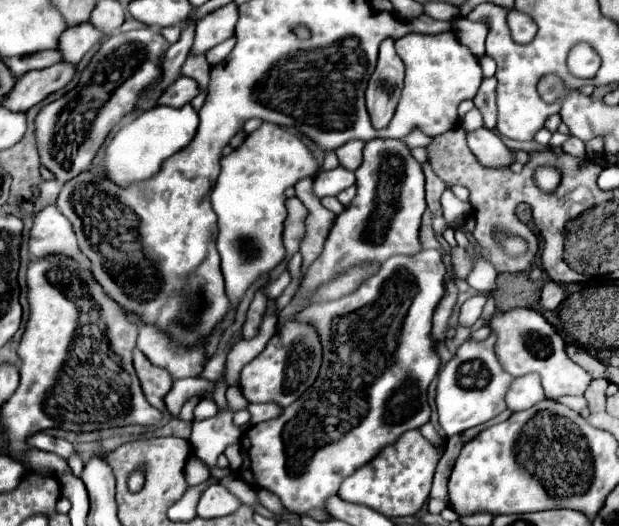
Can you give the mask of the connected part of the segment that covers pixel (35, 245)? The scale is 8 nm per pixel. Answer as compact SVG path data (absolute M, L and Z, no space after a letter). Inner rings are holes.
M47 206L39 214L35 214L29 252L31 258L45 258L47 254L63 254L75 258L91 274L91 262L79 250L73 226L57 210L57 206Z

